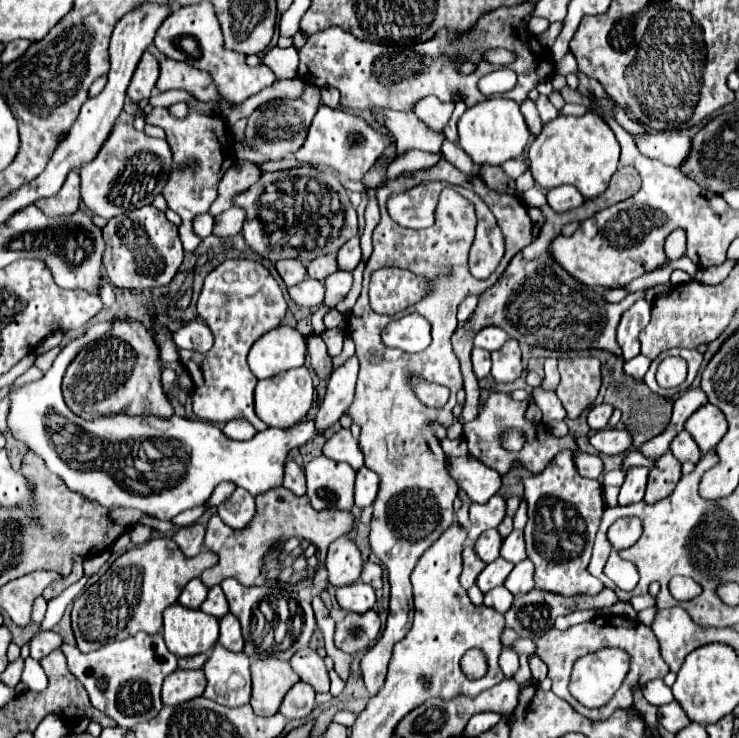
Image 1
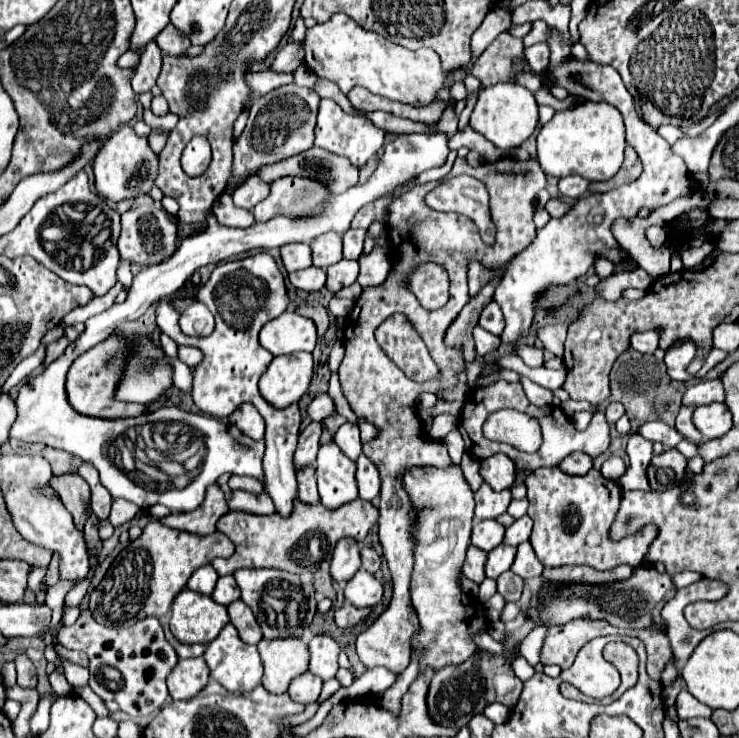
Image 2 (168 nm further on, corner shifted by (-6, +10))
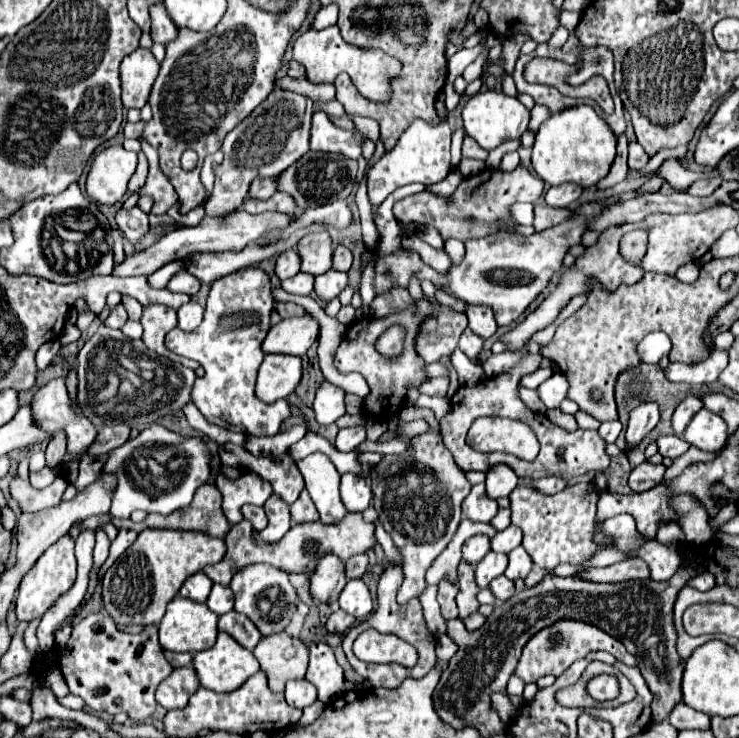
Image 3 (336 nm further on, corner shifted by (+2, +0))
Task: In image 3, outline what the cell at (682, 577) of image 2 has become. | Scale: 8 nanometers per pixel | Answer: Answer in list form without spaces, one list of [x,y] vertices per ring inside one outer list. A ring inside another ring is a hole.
[[[702,573],[696,579],[692,579],[688,585],[694,587],[694,589],[700,589],[700,591],[708,591],[716,585],[716,577],[712,573]]]

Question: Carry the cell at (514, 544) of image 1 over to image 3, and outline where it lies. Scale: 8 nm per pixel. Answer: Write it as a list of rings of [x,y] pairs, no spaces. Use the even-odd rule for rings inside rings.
[[[514,525],[506,527],[504,531],[498,531],[492,539],[490,539],[490,547],[492,551],[498,553],[510,553],[512,549],[516,549],[522,543],[522,531]]]

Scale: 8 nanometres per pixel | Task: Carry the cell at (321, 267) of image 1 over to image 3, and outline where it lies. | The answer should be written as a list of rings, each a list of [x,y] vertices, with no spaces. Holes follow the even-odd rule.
[[[310,233],[298,241],[298,255],[302,259],[302,271],[310,275],[320,275],[330,269],[334,243],[330,235],[324,233]]]

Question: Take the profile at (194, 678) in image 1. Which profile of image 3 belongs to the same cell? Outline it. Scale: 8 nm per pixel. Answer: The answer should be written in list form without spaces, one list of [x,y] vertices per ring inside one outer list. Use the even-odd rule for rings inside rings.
[[[180,667],[174,669],[156,689],[156,701],[164,709],[184,709],[188,705],[188,699],[196,693],[200,687],[194,667]]]

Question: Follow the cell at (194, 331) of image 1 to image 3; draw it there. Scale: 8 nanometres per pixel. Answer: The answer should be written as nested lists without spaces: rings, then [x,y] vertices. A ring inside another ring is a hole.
[[[190,301],[186,305],[182,305],[176,315],[178,315],[178,327],[184,331],[192,331],[202,323],[202,307],[196,301]]]

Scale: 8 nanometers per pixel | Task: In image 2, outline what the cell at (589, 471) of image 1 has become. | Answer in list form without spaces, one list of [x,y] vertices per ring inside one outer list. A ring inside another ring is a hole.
[[[576,451],[560,463],[560,469],[564,469],[566,473],[572,473],[572,475],[586,475],[592,469],[592,461],[594,459],[588,457],[588,453]]]

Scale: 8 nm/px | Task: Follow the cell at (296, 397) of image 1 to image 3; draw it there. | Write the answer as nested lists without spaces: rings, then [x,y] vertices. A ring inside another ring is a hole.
[[[282,353],[264,355],[256,383],[258,399],[264,403],[286,399],[296,389],[300,375],[302,375],[300,357],[282,355]]]

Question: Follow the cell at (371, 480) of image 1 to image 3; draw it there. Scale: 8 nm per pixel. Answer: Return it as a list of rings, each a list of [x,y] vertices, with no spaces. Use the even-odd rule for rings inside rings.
[[[344,473],[342,483],[340,483],[340,495],[342,503],[350,513],[362,513],[370,507],[372,501],[372,491],[368,483],[356,475],[356,473]]]

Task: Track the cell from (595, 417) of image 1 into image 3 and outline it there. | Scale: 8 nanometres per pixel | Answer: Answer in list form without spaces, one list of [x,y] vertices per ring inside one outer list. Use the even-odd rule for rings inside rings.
[[[604,421],[604,423],[600,425],[598,433],[600,433],[600,437],[602,437],[606,443],[614,443],[614,441],[618,439],[618,435],[620,435],[620,429],[622,429],[620,421]]]

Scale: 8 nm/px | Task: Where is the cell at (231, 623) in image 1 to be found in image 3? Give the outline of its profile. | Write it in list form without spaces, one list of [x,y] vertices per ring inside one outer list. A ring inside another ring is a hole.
[[[230,611],[230,613],[222,615],[218,619],[218,629],[232,635],[240,645],[244,645],[250,651],[256,647],[256,643],[262,637],[258,627],[246,615],[242,615],[238,611]]]

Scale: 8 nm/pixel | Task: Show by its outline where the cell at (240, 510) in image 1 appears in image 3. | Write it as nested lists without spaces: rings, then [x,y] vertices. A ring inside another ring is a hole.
[[[244,505],[244,507],[242,507],[242,513],[244,513],[244,519],[248,519],[256,531],[262,531],[262,529],[268,525],[268,519],[266,519],[266,513],[264,513],[264,507]]]

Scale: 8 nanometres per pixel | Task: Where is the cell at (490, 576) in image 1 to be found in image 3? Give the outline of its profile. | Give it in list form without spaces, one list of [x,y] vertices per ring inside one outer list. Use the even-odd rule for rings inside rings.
[[[490,551],[478,565],[476,565],[476,583],[480,589],[488,587],[490,581],[506,571],[508,557],[504,553],[494,553]]]

